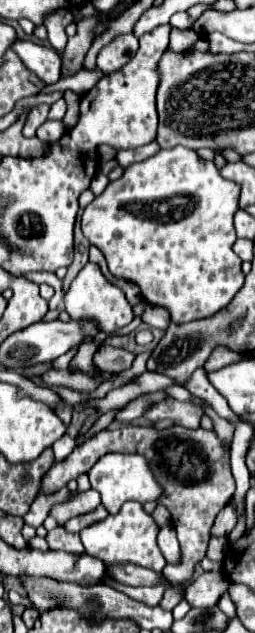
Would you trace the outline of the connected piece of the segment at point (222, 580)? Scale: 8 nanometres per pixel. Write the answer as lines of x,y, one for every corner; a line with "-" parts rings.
204,572
186,586
186,600
196,608
212,608
216,606
222,592
228,590
228,586
230,582
224,572

